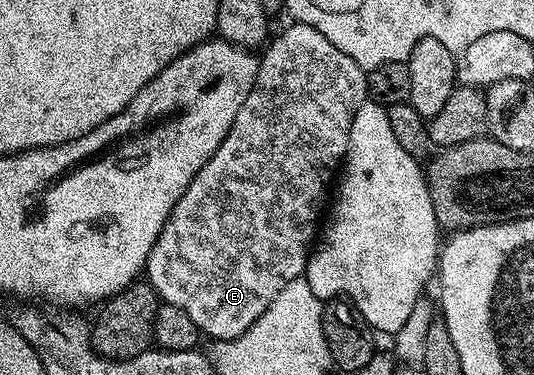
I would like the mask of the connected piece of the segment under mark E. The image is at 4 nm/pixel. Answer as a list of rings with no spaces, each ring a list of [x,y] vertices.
[[[292,24],[288,30],[281,31],[274,38],[275,35],[270,39],[266,49],[262,51],[264,54],[261,54],[259,58],[257,80],[253,84],[249,96],[245,96],[245,104],[241,104],[241,112],[237,112],[237,120],[233,120],[225,140],[221,140],[221,144],[217,148],[217,152],[213,152],[213,156],[203,165],[201,172],[197,172],[197,176],[193,176],[193,180],[189,184],[189,188],[185,188],[181,200],[177,200],[165,228],[161,228],[161,236],[157,236],[157,240],[153,244],[145,271],[146,281],[151,283],[155,293],[166,305],[176,306],[183,309],[184,312],[189,312],[189,317],[193,319],[193,324],[197,324],[200,335],[207,337],[208,334],[211,340],[221,342],[240,338],[263,315],[265,308],[269,308],[269,304],[273,304],[273,300],[281,292],[281,288],[285,288],[285,284],[304,277],[307,260],[313,249],[313,243],[316,241],[317,231],[320,229],[321,219],[325,214],[325,207],[329,202],[327,185],[330,184],[331,177],[333,177],[333,182],[346,156],[354,113],[361,108],[368,97],[365,71],[353,60],[349,60],[349,56],[345,56],[345,52],[341,52],[341,48],[329,44],[329,40],[325,40],[325,36],[321,36],[321,32],[317,32],[317,28]]]

